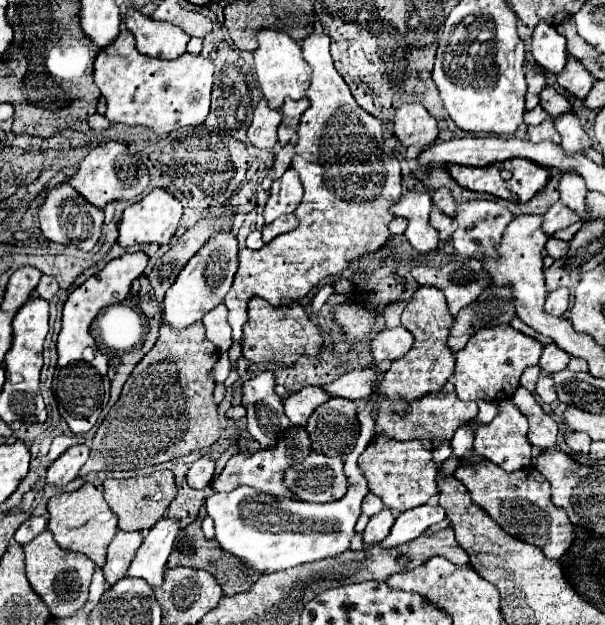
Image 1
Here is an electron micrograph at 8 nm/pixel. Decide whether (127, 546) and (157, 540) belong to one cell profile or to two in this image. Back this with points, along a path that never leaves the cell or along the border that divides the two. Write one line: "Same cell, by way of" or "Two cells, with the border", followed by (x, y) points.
Two cells, with the border (126, 575), (130, 563), (133, 561), (134, 555), (137, 553), (138, 547), (141, 547), (143, 541)

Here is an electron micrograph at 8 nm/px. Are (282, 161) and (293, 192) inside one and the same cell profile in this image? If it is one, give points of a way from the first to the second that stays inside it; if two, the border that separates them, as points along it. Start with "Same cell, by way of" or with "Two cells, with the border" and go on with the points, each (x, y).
Two cells, with the border (275, 180), (278, 180), (290, 167)

